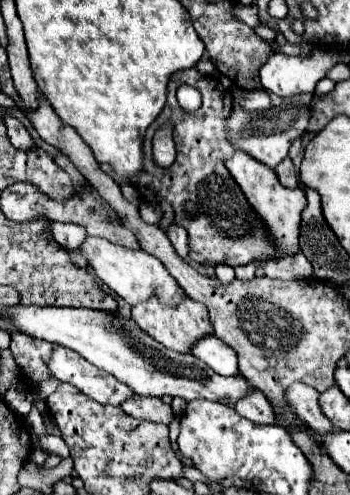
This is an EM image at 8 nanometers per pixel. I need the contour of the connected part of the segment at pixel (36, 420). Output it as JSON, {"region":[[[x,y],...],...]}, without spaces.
{"region":[[[32,406],[31,412],[27,416],[27,424],[31,426],[31,430],[35,434],[43,434],[45,432],[45,428],[43,428],[43,416],[41,416],[41,412],[35,406]]]}

